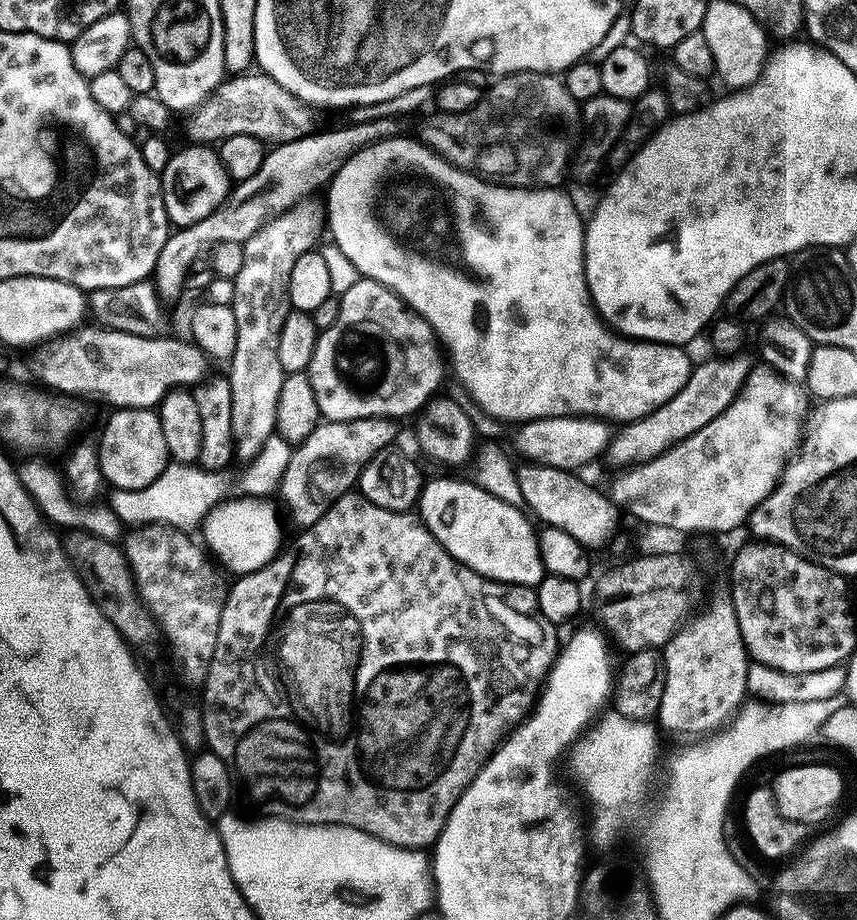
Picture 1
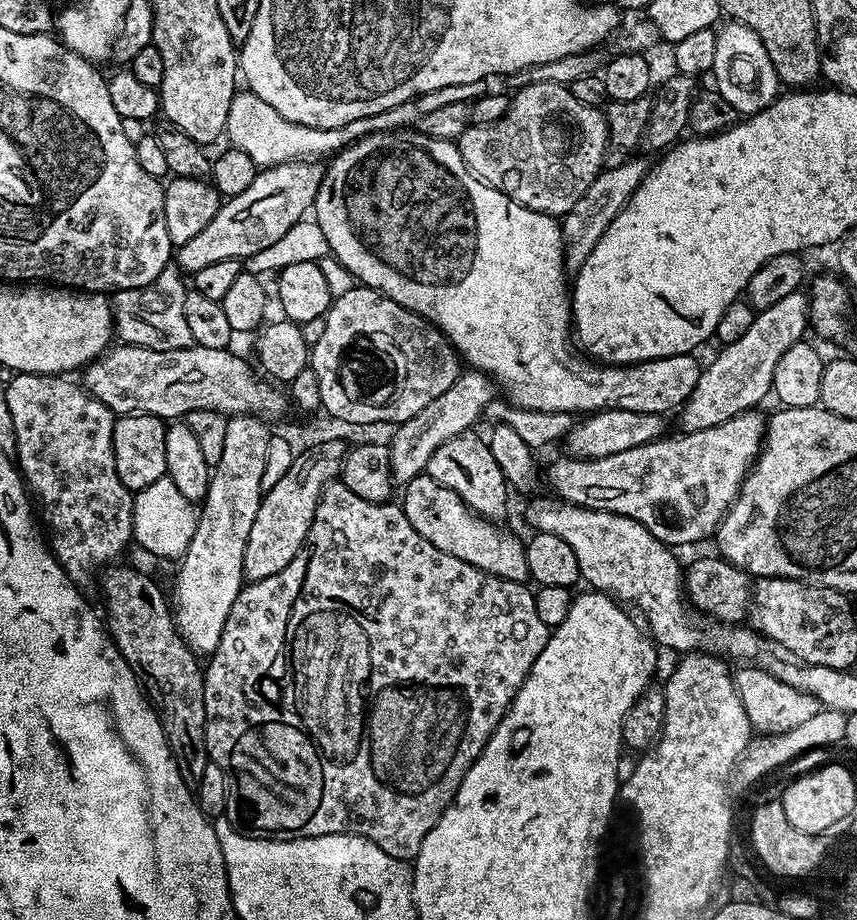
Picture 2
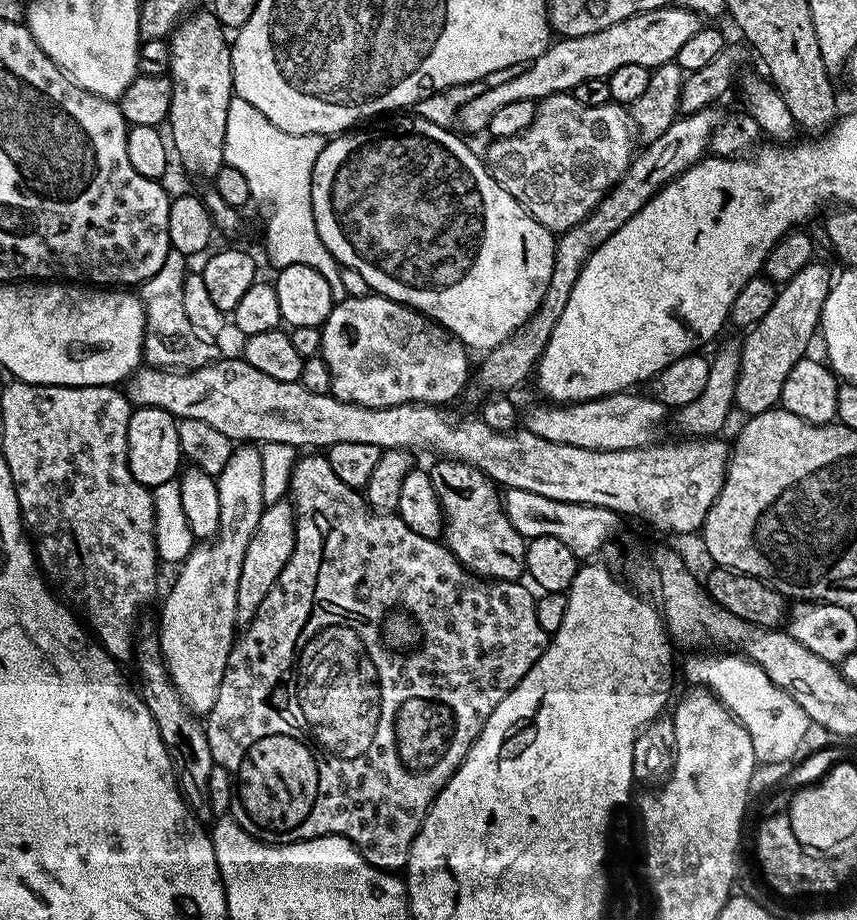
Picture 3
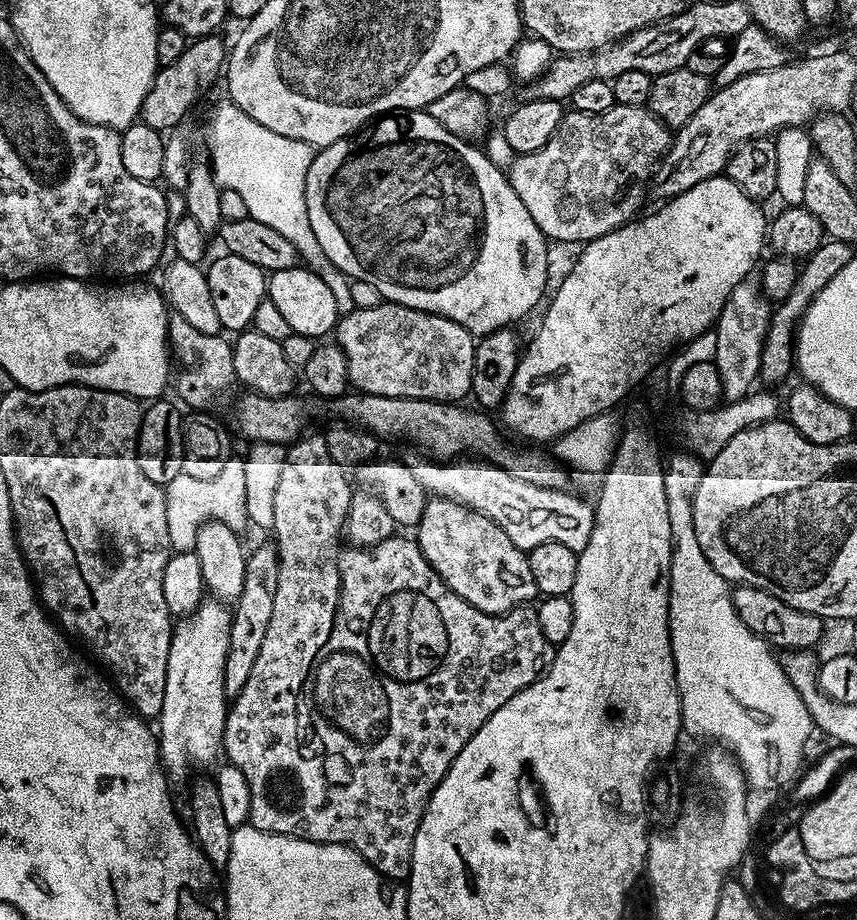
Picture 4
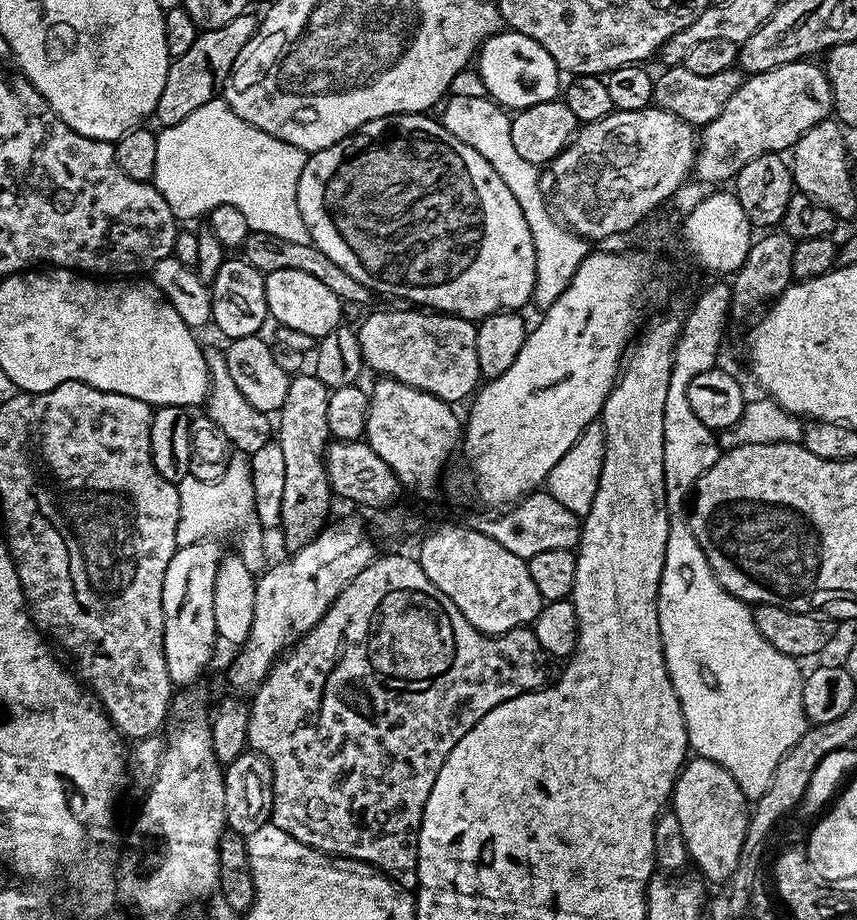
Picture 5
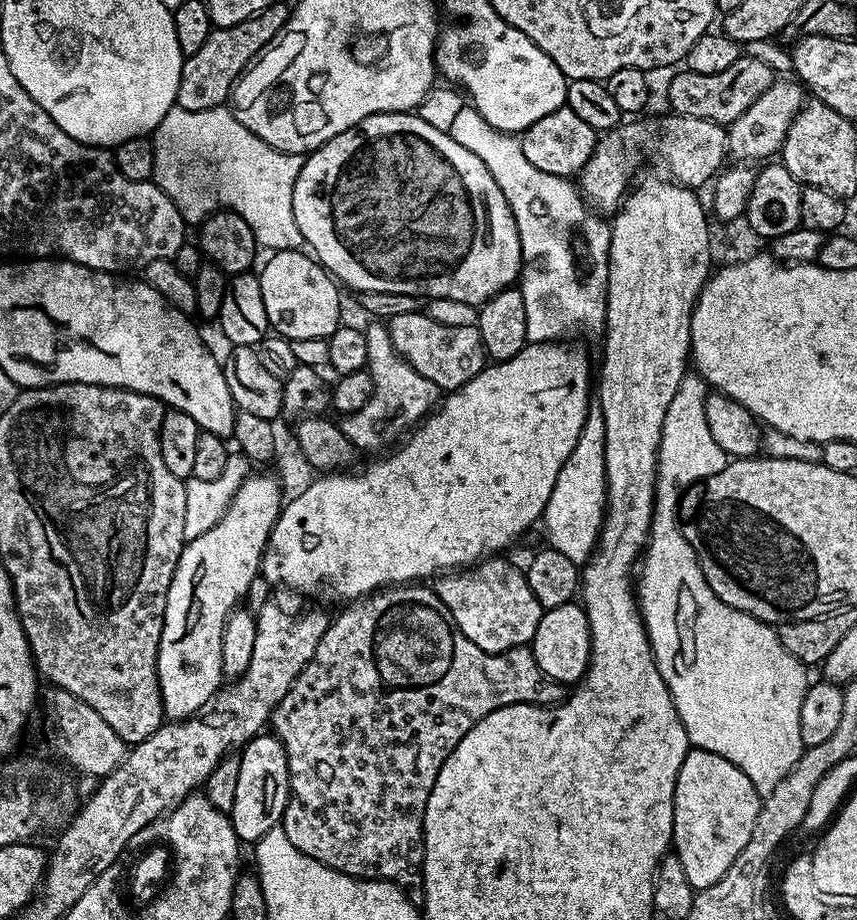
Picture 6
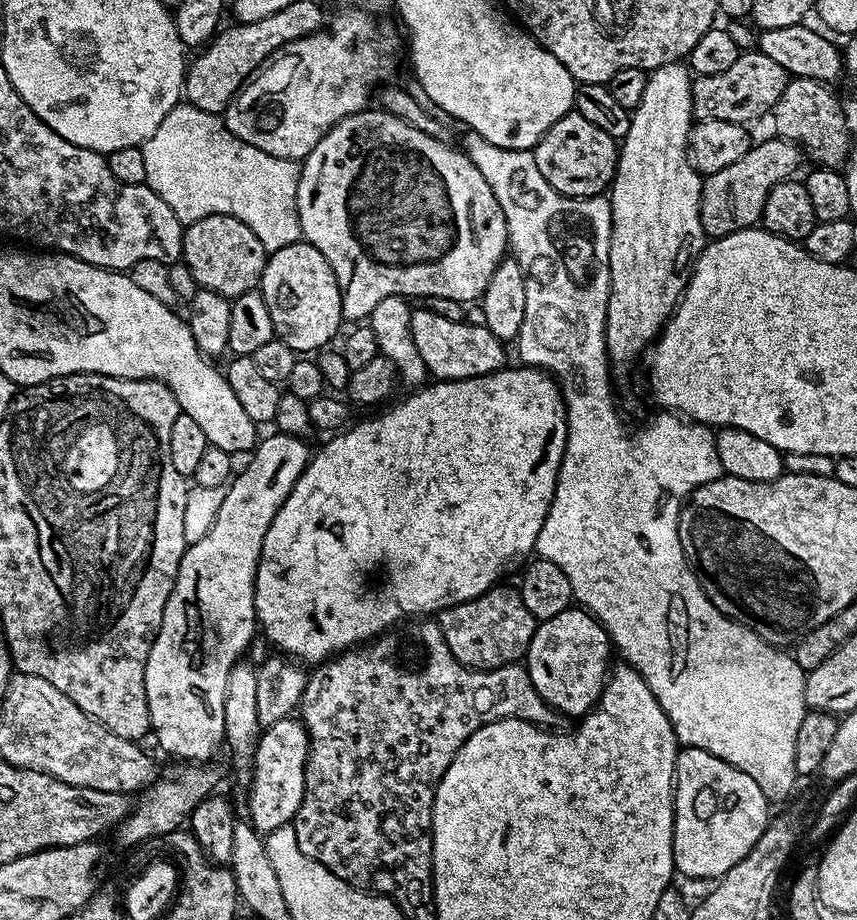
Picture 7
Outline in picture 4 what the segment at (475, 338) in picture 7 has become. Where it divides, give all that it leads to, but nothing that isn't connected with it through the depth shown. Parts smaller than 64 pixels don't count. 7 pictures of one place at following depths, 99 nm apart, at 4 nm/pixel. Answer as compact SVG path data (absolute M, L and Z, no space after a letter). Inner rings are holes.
M391 302L376 303L380 304L372 304L369 308L357 306L352 312L343 313L336 321L334 340L346 354L346 366L348 367L348 378L351 387L369 396L389 396L390 398L398 398L399 400L438 400L441 402L463 401L460 399L462 399L463 396L467 397L472 391L474 354L476 353L476 340L472 333L467 332L462 326L458 326L458 322L454 322L450 318L439 316L433 312L414 310L413 308L407 308L401 304L393 304Z

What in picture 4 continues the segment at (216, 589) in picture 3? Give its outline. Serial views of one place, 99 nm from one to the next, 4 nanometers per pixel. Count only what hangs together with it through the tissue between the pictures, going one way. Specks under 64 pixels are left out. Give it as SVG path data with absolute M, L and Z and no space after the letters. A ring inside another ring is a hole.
M204 598L195 612L183 617L172 629L170 654L166 662L166 694L162 694L162 710L158 717L160 758L169 777L184 776L192 767L200 768L196 770L207 769L204 767L212 763L215 765L216 755L221 755L223 730L230 705L229 697L224 694L224 671L226 654L230 650L231 625L232 612L229 605L215 598Z

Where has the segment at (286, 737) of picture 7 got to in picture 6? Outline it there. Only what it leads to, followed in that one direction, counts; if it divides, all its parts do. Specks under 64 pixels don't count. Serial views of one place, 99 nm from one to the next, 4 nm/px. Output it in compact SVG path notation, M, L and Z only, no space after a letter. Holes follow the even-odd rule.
M275 734L252 737L239 753L238 786L234 793L234 806L230 813L232 829L242 842L255 842L283 821L288 805L287 752Z

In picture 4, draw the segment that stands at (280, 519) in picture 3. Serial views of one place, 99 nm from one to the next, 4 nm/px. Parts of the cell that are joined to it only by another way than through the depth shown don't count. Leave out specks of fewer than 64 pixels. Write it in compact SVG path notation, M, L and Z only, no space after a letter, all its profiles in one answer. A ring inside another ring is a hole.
M271 543L264 544L247 553L246 578L242 582L242 594L236 599L232 612L230 626L230 650L226 654L226 670L224 671L224 694L229 698L239 695L250 670L254 667L254 660L262 650L262 640L266 635L266 628L273 613L275 591L278 587L279 558Z

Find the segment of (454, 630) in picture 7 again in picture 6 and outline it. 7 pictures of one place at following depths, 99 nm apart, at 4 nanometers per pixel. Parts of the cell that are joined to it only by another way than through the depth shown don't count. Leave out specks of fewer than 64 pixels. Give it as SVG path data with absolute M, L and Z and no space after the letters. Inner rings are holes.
M485 558L469 567L467 570L456 570L451 574L444 574L435 581L436 597L450 610L456 629L465 636L478 650L487 652L509 652L512 648L522 648L531 645L534 630L538 630L538 622L546 609L540 605L534 592L530 590L530 582L525 569L511 564L504 558Z

